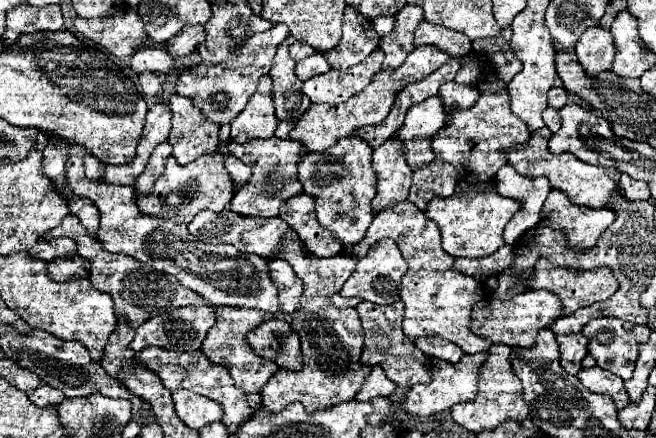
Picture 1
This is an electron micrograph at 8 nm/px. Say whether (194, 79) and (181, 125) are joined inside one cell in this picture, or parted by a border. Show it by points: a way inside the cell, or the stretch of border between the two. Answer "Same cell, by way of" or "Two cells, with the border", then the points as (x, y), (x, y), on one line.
Two cells, with the border (176, 92), (191, 99), (192, 103), (197, 108), (200, 108), (208, 119), (221, 126)

